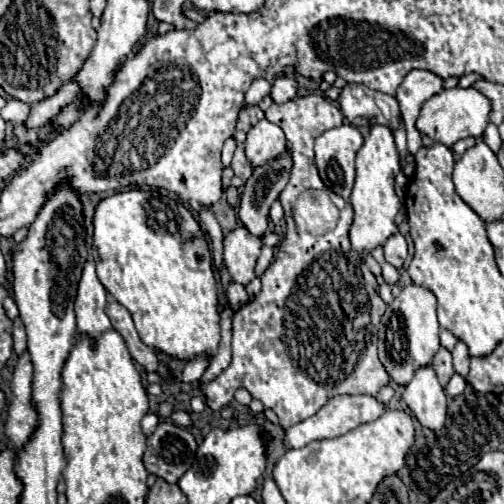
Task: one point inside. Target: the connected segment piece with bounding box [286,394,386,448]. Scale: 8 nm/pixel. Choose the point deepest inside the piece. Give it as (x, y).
(344, 413)

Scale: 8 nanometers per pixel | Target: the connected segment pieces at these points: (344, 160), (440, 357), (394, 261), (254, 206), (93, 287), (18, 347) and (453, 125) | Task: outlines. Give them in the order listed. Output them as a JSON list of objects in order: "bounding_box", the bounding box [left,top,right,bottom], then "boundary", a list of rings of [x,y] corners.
[{"bounding_box":[316,122,362,200],"boundary":[[[344,122],[338,128],[326,130],[316,138],[316,166],[326,188],[350,200],[354,186],[354,156],[362,146],[362,134],[352,124]]]},{"bounding_box":[432,346,454,386],"boundary":[[[444,346],[434,354],[432,368],[434,368],[434,372],[438,374],[438,380],[440,380],[442,386],[444,386],[444,382],[448,382],[448,378],[454,374],[454,368],[452,368],[452,354],[450,354]]]},{"bounding_box":[384,232,406,270],"boundary":[[[400,232],[392,234],[384,244],[384,258],[390,262],[396,270],[402,270],[404,258],[406,258],[406,240]]]},{"bounding_box":[238,152,292,238],"boundary":[[[290,152],[284,158],[272,162],[272,166],[260,166],[254,170],[244,186],[244,194],[240,196],[238,216],[244,226],[256,238],[262,238],[268,228],[268,212],[274,200],[278,200],[280,192],[284,190],[292,168]]]},{"bounding_box":[76,260,110,336],"boundary":[[[88,260],[76,296],[78,332],[88,332],[90,336],[98,336],[110,328],[106,302],[108,302],[108,292],[104,290],[104,286],[96,276],[96,262]]]},{"bounding_box":[14,320,26,356],"boundary":[[[14,320],[14,352],[18,356],[24,354],[26,350],[26,332],[24,332],[24,324],[20,320]]]},{"bounding_box":[416,86,492,144],"boundary":[[[474,86],[450,88],[450,90],[442,90],[442,94],[432,96],[422,106],[416,128],[422,134],[426,132],[430,138],[434,138],[442,144],[456,144],[458,140],[468,138],[468,136],[482,136],[488,126],[490,110],[492,110],[492,102],[482,92],[478,92]]]}]

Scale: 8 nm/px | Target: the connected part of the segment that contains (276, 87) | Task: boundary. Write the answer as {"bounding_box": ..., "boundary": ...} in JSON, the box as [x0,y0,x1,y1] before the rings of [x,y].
{"bounding_box":[270,76,298,104],"boundary":[[[278,76],[272,84],[272,92],[270,92],[272,100],[276,104],[282,104],[282,102],[288,102],[292,98],[298,96],[298,82],[294,78],[288,78],[288,76]]]}

